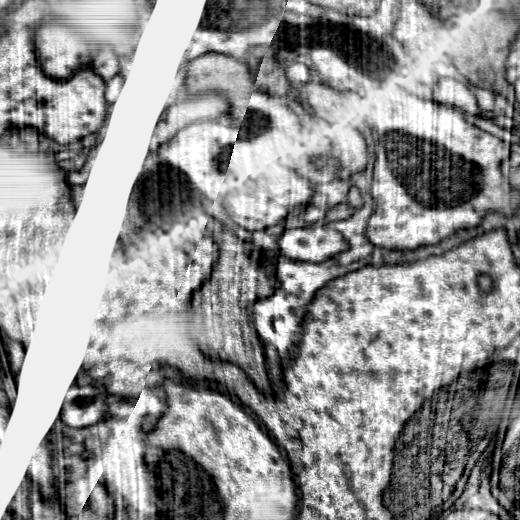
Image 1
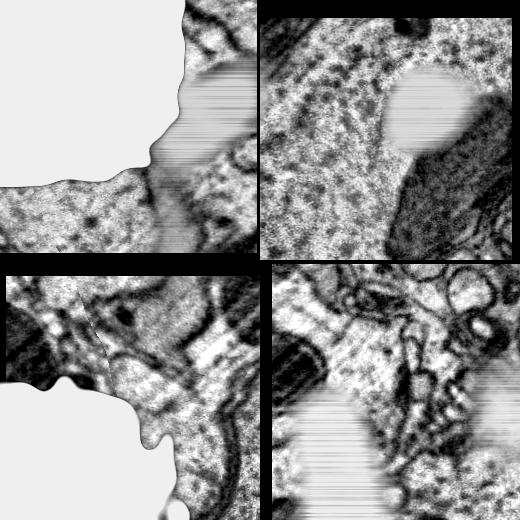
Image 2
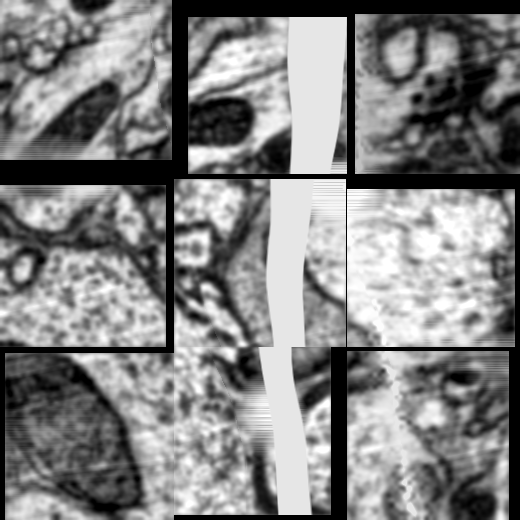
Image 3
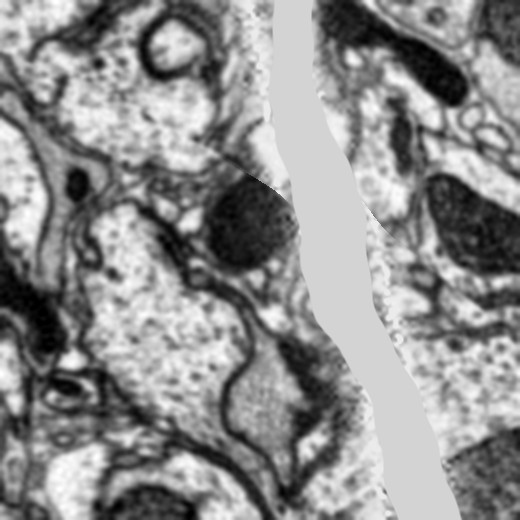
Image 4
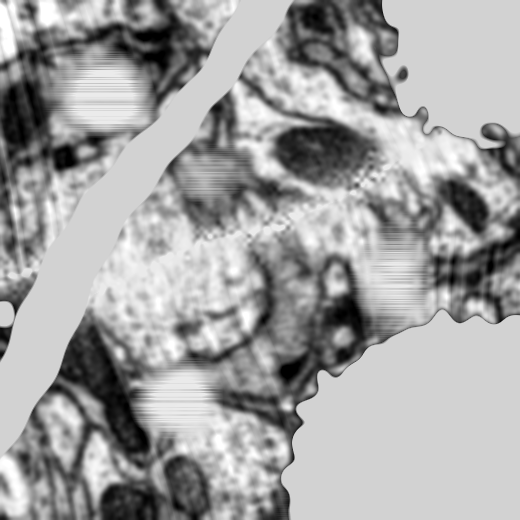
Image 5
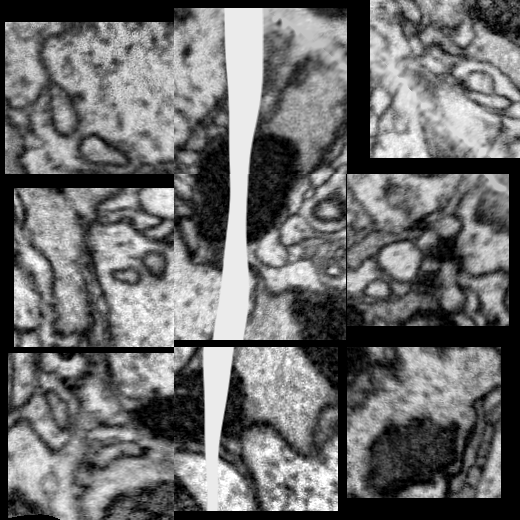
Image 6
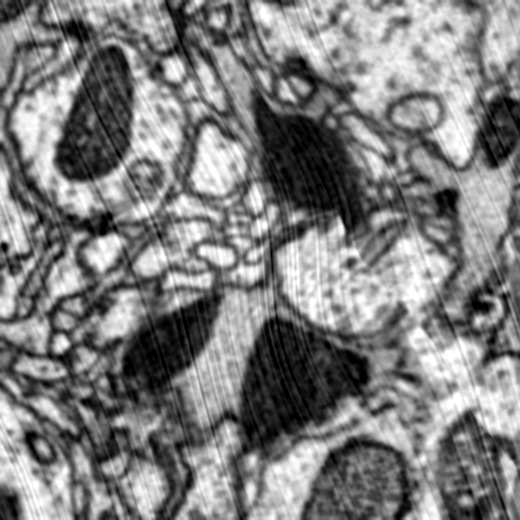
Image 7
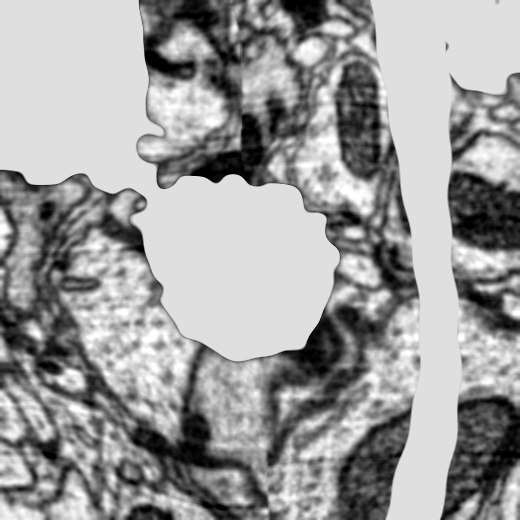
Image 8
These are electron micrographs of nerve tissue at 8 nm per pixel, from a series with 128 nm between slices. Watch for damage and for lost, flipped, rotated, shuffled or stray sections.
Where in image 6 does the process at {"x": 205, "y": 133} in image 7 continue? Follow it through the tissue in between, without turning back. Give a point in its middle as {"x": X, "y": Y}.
{"x": 329, "y": 209}

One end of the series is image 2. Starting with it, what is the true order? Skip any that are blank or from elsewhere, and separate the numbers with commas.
2, 5, 3, 1, 4, 8, 6, 7

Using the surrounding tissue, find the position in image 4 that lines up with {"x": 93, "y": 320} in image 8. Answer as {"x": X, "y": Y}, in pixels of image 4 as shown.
{"x": 125, "y": 334}

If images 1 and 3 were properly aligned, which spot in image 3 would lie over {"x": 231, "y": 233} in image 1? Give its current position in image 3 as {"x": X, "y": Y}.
{"x": 245, "y": 236}

